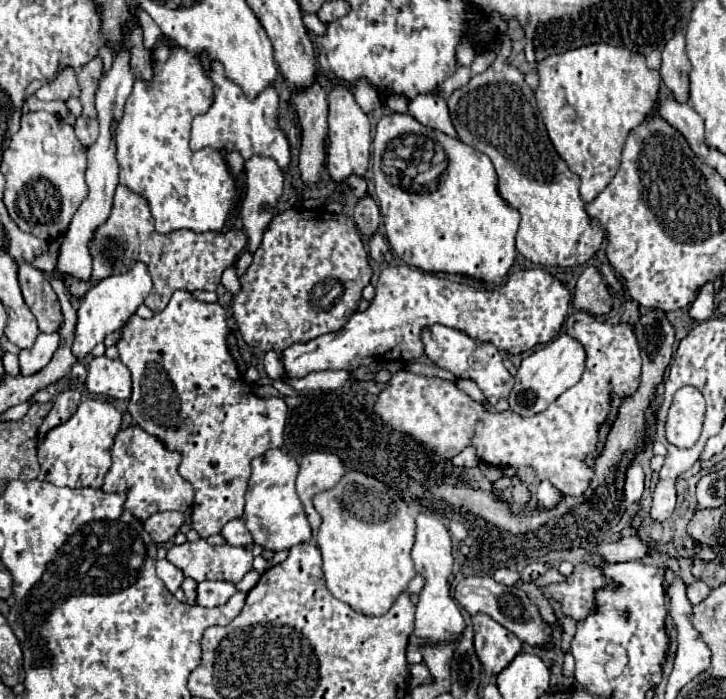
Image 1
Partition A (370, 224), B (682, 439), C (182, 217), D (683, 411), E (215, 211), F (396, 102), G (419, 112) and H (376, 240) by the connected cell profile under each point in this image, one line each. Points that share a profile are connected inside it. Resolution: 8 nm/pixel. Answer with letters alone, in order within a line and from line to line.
A
B D
C E
F
G
H

